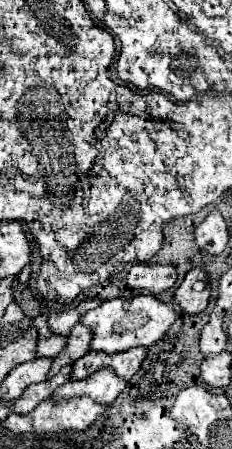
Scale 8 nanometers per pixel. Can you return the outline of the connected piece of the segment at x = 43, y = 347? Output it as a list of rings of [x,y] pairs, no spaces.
[[[45,315],[35,317],[35,319],[33,319],[33,325],[35,325],[37,331],[39,331],[37,353],[35,353],[35,355],[37,355],[37,357],[55,357],[55,353],[63,349],[67,337],[59,337],[59,335],[51,333],[49,327],[47,327],[47,317],[45,317]]]

